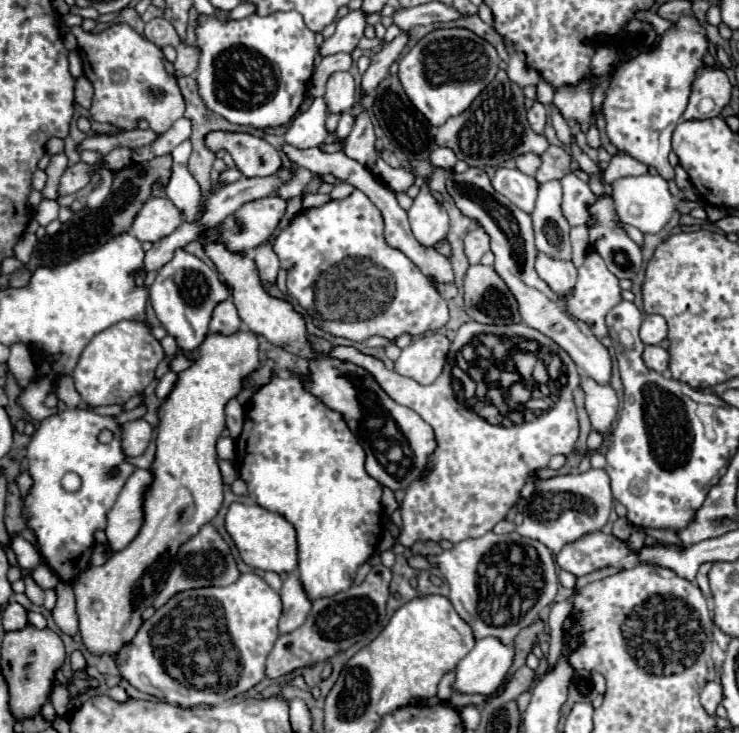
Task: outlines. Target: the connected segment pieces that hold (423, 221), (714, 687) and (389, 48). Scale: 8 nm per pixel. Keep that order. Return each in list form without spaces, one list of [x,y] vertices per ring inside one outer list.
[[[423,186],[409,208],[411,232],[425,248],[435,248],[441,240],[447,238],[449,232],[449,216],[443,204],[431,194],[427,186]]]
[[[707,682],[703,692],[701,692],[701,706],[707,710],[707,714],[715,716],[715,708],[721,704],[723,692],[721,692],[721,684],[717,682]]]
[[[401,32],[395,40],[387,42],[373,58],[371,58],[371,66],[367,68],[367,72],[363,74],[363,80],[361,80],[361,88],[363,92],[373,92],[379,82],[387,76],[389,72],[389,66],[401,56],[403,48],[407,46],[409,42],[409,32]]]

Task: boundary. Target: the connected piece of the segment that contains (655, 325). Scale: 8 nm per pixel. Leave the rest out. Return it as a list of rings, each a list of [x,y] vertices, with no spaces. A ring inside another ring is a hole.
[[[647,314],[641,326],[641,340],[645,344],[661,344],[667,338],[667,322],[659,314]]]

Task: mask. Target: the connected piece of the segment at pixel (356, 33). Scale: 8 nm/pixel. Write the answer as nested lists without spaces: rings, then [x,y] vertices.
[[[361,10],[349,12],[347,16],[337,20],[335,34],[323,40],[323,44],[319,46],[319,56],[329,56],[337,52],[353,52],[359,38],[363,36],[363,30],[365,30],[365,14]]]

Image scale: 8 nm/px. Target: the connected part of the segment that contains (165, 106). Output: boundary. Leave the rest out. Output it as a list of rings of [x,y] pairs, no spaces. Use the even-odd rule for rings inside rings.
[[[115,24],[99,34],[85,32],[81,26],[73,26],[71,32],[79,42],[83,72],[95,90],[89,108],[93,120],[109,122],[117,130],[133,130],[137,120],[145,118],[155,134],[165,134],[183,116],[185,102],[173,76],[173,66],[165,60],[161,48],[127,24]]]

